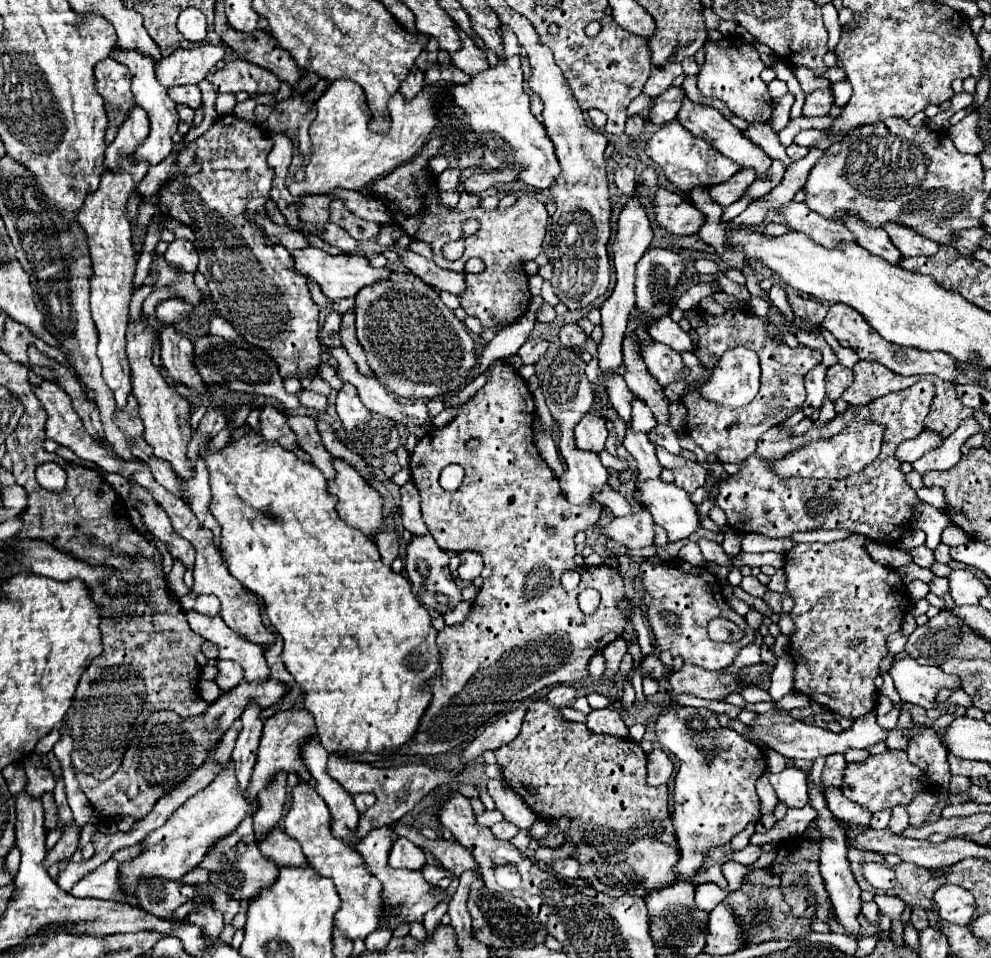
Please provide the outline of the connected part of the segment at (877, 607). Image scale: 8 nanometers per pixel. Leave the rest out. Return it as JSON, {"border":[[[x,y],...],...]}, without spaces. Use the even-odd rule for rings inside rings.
{"border":[[[850,534],[844,540],[828,544],[796,544],[784,554],[784,572],[788,578],[786,590],[794,598],[794,608],[790,612],[790,618],[796,626],[796,632],[790,640],[790,652],[796,662],[794,690],[806,694],[836,716],[850,720],[870,714],[876,708],[878,692],[874,680],[880,672],[882,658],[888,654],[886,638],[888,634],[900,630],[902,618],[910,610],[910,600],[900,574],[894,568],[874,562],[866,550],[868,542],[870,540],[864,534]],[[856,638],[860,644],[850,648],[850,642]]]}

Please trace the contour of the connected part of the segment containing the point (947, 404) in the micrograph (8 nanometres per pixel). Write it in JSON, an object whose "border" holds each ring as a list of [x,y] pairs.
{"border":[[[932,378],[932,382],[936,388],[936,394],[932,400],[930,414],[924,420],[924,426],[926,430],[938,430],[942,438],[946,438],[954,432],[956,420],[966,420],[974,416],[974,410],[960,404],[952,382],[946,382],[940,378]]]}

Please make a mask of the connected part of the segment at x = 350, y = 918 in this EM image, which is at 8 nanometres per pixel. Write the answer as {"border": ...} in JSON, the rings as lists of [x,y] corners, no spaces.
{"border":[[[300,782],[292,790],[292,806],[284,818],[284,832],[300,842],[308,864],[316,870],[316,874],[334,880],[336,890],[342,898],[342,906],[334,916],[334,926],[346,934],[348,940],[366,940],[370,932],[374,932],[382,920],[382,884],[374,874],[366,870],[366,864],[358,850],[342,838],[336,838],[330,830],[330,812],[320,798],[320,794],[306,782]]]}

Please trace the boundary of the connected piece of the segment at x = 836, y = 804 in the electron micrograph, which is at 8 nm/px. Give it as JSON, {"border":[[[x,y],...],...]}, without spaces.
{"border":[[[828,788],[824,790],[824,798],[828,802],[830,812],[842,820],[842,822],[854,822],[854,824],[864,824],[868,826],[872,820],[870,810],[866,810],[864,806],[858,806],[856,802],[850,802],[840,788]]]}

